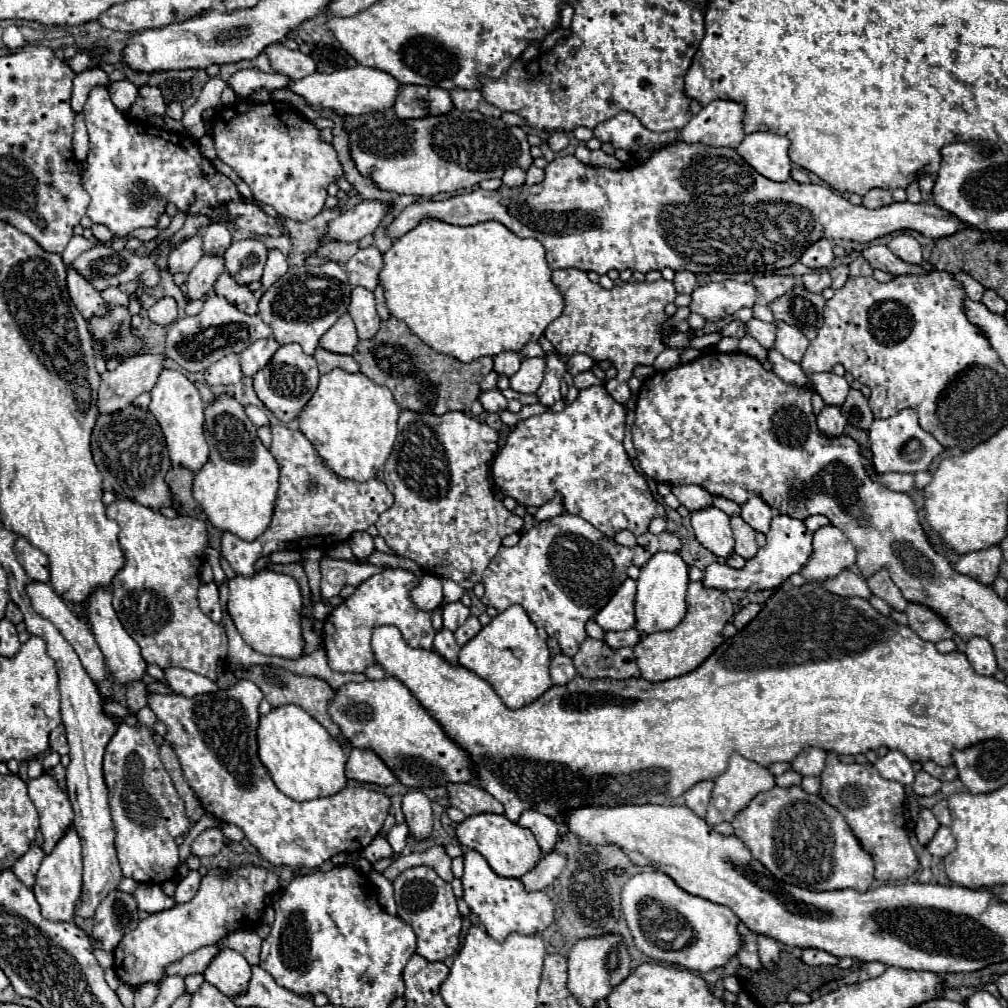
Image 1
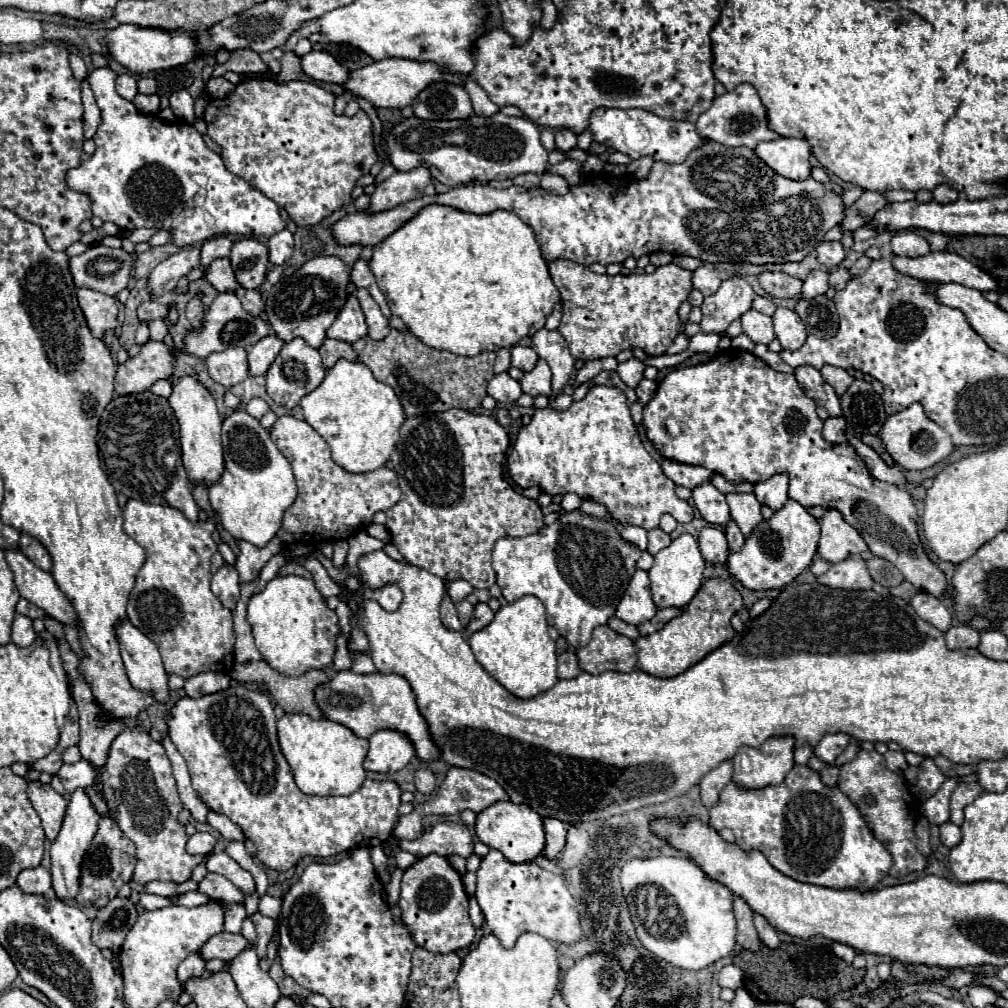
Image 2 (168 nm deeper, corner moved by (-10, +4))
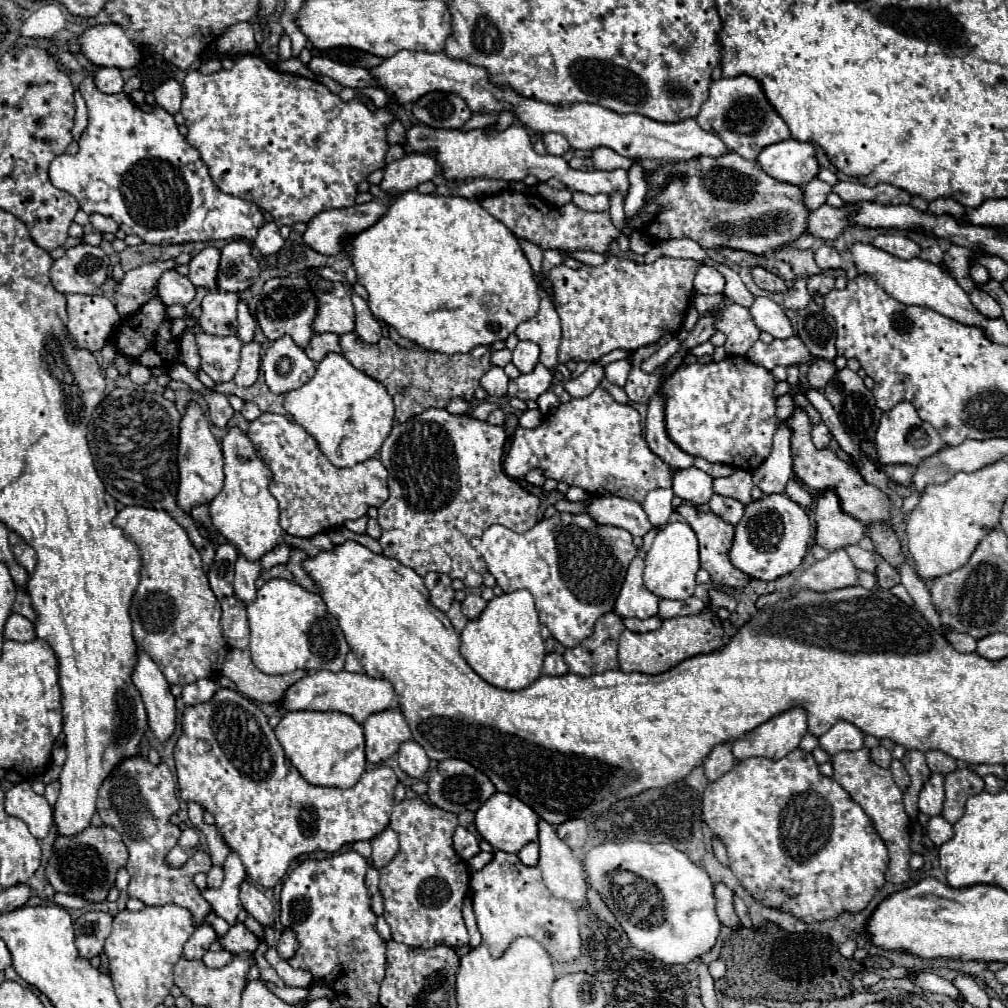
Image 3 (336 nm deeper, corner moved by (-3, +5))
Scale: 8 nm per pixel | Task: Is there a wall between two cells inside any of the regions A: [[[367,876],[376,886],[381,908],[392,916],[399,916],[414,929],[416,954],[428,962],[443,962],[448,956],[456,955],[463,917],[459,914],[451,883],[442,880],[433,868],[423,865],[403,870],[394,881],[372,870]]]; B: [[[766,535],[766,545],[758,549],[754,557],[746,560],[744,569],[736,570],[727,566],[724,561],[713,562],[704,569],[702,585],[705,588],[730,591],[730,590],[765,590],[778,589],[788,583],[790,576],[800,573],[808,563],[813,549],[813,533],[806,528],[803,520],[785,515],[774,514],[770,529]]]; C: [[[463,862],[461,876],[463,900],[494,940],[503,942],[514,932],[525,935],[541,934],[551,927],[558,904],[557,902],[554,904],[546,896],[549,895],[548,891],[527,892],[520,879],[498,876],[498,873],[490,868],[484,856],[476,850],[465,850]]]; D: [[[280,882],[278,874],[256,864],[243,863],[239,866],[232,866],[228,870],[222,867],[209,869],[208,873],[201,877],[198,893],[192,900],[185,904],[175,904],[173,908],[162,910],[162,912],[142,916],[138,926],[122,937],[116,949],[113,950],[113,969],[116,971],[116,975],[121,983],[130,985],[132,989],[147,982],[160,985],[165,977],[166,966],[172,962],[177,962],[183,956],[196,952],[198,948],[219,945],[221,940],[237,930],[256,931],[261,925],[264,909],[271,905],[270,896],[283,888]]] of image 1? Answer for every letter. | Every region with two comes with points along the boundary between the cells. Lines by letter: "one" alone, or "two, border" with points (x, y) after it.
A: two, border (392, 881), (393, 898), (397, 914)
B: one
C: one
D: one

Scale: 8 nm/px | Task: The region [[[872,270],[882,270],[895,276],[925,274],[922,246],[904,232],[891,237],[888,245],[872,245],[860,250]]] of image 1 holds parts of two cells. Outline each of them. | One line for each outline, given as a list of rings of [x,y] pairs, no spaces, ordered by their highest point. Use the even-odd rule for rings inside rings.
[[[904,232],[894,234],[887,246],[894,256],[908,264],[922,265],[925,260],[922,246],[915,238]]]
[[[872,245],[860,250],[872,270],[882,270],[895,276],[925,274],[923,265],[908,264],[890,252],[887,245]]]

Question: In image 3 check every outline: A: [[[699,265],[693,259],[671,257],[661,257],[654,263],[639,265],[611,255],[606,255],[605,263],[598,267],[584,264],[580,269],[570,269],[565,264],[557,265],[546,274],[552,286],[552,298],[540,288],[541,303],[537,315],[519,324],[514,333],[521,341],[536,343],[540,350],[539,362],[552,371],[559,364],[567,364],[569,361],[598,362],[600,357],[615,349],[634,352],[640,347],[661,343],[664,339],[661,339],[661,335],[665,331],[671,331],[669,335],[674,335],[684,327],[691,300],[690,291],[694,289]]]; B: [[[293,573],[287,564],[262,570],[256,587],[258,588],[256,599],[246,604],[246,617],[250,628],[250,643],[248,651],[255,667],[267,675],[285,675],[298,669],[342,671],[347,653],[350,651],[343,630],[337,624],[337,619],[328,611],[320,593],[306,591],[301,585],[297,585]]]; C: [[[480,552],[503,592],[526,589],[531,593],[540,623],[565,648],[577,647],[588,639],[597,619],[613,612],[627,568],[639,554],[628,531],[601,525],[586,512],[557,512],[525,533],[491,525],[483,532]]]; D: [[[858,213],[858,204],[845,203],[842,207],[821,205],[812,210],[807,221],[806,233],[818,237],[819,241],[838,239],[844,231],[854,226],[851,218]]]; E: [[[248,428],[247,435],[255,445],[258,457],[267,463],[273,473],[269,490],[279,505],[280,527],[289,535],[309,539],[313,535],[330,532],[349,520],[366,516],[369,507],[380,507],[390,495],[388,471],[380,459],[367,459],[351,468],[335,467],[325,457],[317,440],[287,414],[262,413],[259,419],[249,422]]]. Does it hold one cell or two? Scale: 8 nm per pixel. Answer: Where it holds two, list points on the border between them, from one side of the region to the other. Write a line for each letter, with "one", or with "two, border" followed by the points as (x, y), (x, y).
A: two, border (552, 298), (561, 330), (557, 352), (557, 360), (560, 363)
B: two, border (291, 580), (282, 577), (270, 578), (258, 588)
C: one
D: one
E: one

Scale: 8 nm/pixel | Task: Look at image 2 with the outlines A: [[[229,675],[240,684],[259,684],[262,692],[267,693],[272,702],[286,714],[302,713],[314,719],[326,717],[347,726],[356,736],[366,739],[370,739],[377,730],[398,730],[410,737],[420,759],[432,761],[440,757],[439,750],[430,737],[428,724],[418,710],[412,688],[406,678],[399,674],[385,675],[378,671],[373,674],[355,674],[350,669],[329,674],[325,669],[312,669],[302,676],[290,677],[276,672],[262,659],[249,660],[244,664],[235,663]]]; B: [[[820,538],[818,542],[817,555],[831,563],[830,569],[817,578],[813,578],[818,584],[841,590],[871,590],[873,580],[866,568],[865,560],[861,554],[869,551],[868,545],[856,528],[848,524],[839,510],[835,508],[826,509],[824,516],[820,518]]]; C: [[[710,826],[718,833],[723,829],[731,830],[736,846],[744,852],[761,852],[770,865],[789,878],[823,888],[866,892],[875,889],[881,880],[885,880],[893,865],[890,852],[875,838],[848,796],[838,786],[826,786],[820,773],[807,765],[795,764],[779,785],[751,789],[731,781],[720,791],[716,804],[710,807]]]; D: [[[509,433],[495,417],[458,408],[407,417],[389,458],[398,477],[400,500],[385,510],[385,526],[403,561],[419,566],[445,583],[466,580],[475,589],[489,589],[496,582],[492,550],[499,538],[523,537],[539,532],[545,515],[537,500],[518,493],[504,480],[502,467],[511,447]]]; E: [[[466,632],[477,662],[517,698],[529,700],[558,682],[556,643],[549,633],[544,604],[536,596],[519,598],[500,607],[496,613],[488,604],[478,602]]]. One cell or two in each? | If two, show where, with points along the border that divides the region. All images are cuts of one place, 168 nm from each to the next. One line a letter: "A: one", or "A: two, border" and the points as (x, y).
A: two, border (330, 674), (313, 692), (315, 703), (325, 716)
B: two, border (859, 556), (849, 555), (840, 561), (831, 563)
C: one
D: one
E: two, border (495, 613), (484, 627), (468, 634)

